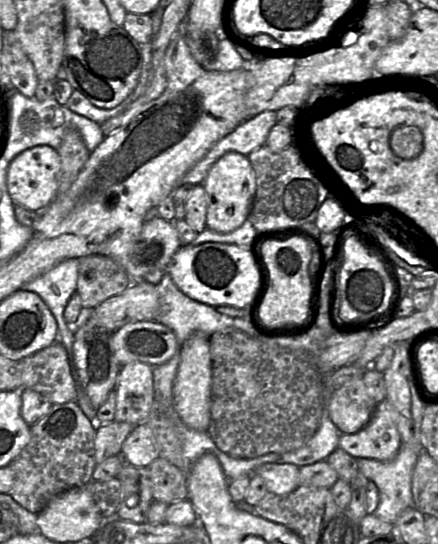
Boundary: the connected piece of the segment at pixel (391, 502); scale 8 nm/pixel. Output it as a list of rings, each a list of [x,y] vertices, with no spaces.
[[[402,443],[401,447],[392,460],[377,461],[369,458],[356,458],[357,466],[370,481],[373,481],[379,490],[379,505],[373,513],[376,517],[395,523],[399,515],[413,505],[412,475],[421,448],[417,444]]]

